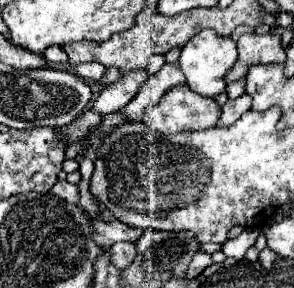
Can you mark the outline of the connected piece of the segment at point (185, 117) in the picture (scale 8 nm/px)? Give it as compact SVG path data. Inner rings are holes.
M186 84L174 86L156 108L148 108L144 124L152 132L178 134L216 126L220 106L212 98L192 92Z

